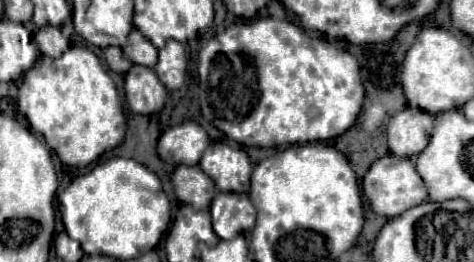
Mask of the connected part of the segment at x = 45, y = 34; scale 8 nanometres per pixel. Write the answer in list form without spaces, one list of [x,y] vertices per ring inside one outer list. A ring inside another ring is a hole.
[[[43,26],[35,32],[35,42],[45,56],[61,56],[69,48],[69,40],[55,26]]]

